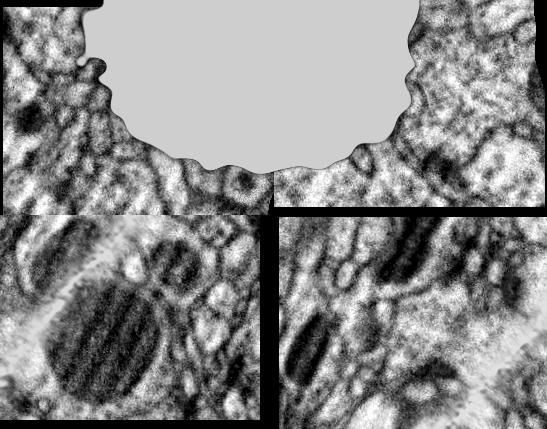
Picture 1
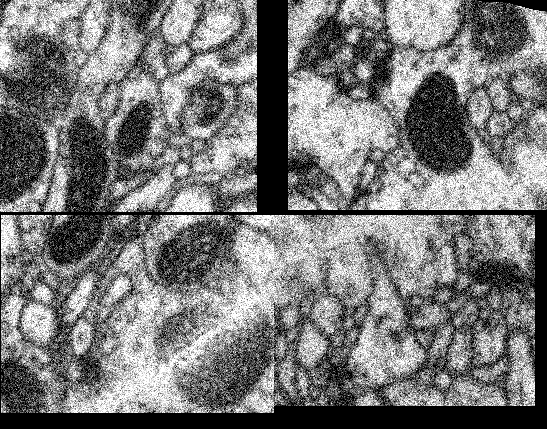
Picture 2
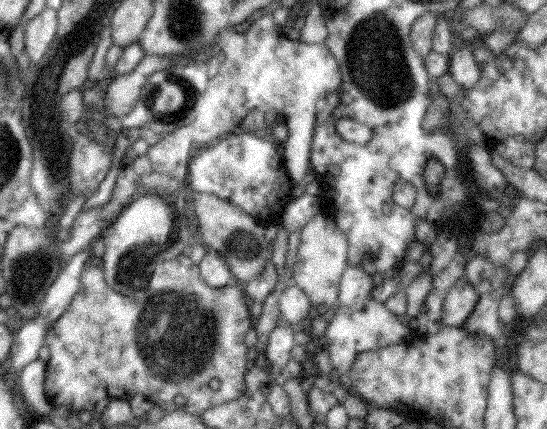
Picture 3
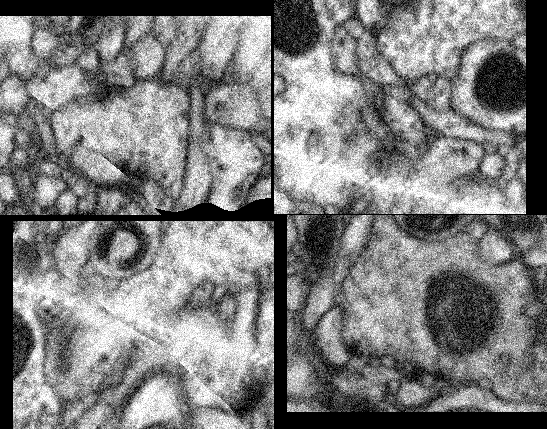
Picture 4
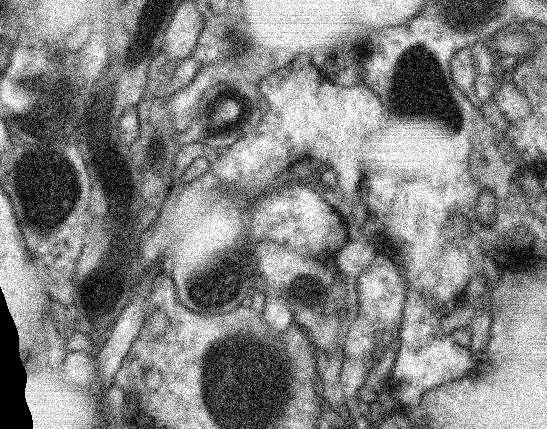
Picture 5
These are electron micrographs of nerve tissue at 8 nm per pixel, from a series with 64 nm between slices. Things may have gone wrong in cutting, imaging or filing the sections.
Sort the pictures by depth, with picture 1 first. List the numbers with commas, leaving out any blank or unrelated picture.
1, 2, 5, 3, 4

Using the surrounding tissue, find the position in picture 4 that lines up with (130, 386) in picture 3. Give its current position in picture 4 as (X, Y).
(421, 366)

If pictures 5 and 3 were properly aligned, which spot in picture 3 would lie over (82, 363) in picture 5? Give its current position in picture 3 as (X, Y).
(6, 336)

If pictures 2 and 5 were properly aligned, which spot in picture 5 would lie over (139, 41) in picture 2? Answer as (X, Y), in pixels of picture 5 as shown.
(148, 59)

